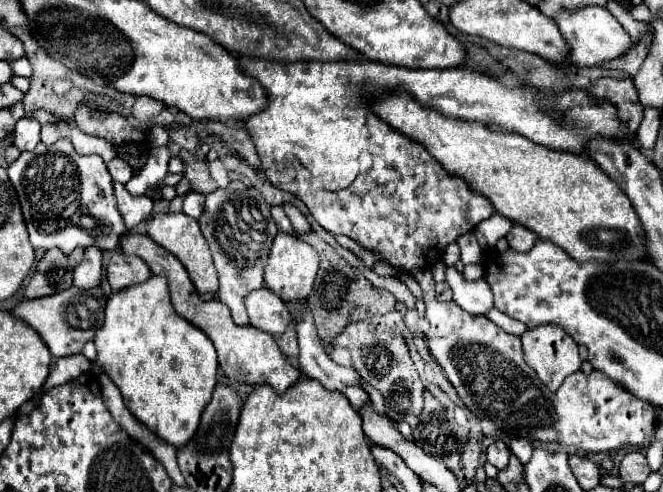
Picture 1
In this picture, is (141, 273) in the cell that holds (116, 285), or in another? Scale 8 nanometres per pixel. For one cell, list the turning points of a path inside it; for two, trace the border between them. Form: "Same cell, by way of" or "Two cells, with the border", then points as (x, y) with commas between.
Same cell, by way of (128, 278)

